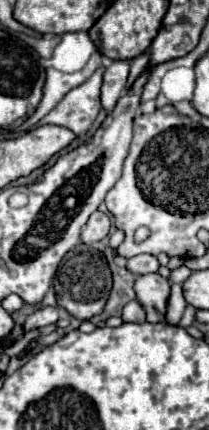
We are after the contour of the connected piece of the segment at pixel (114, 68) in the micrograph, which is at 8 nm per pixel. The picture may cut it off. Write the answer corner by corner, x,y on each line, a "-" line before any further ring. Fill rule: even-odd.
130,60
106,62
104,86
102,86
102,106
106,112
112,112
116,106
116,100
124,94
128,72
130,72

